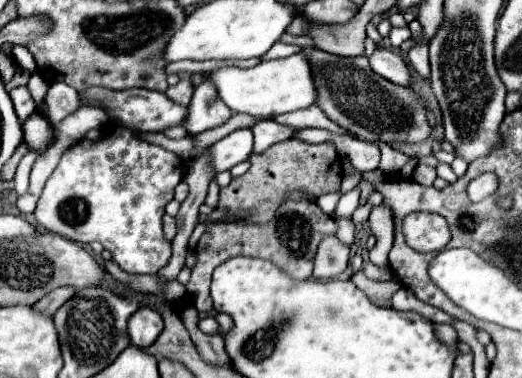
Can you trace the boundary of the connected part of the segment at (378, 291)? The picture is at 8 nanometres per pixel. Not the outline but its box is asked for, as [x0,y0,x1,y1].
[352,271,400,307]

